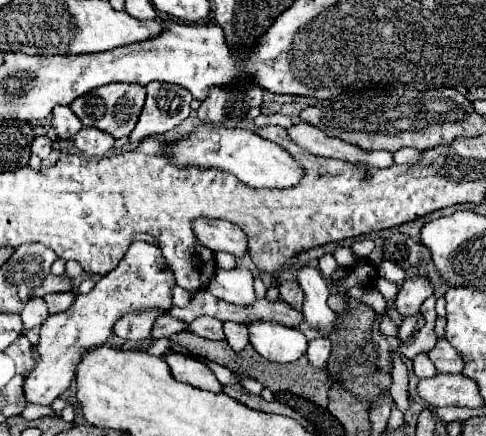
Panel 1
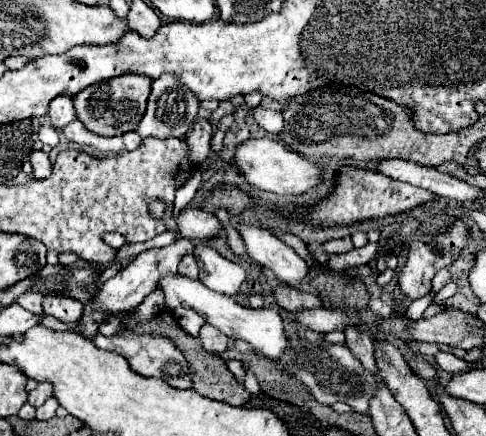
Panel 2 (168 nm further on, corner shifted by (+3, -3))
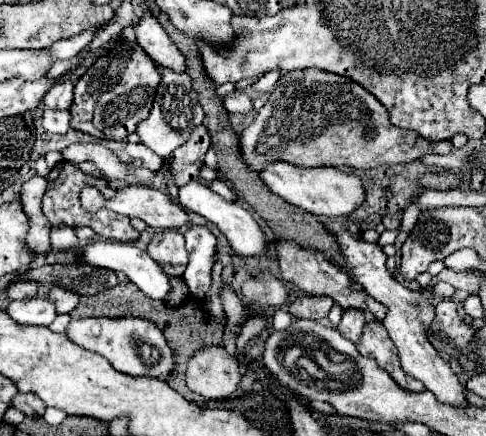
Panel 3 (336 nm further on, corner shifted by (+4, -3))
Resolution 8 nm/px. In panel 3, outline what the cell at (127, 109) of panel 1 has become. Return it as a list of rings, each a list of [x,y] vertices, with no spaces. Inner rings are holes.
[[[127,26],[117,38],[119,42],[131,42],[115,54],[107,54],[103,62],[97,62],[95,68],[87,70],[83,78],[75,84],[75,100],[71,106],[71,128],[91,134],[95,138],[107,140],[125,140],[135,132],[135,126],[149,116],[157,84],[161,82],[157,64],[137,46],[131,28]]]

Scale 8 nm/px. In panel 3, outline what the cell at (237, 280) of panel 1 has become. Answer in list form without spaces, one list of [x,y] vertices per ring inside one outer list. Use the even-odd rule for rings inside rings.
[[[191,226],[185,230],[185,240],[189,262],[183,282],[193,296],[203,298],[211,288],[211,274],[217,262],[217,238],[205,226]]]

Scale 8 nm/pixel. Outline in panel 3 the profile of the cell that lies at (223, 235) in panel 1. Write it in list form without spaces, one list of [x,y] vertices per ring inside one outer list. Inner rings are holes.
[[[131,182],[127,188],[117,190],[117,196],[109,202],[109,210],[115,210],[129,218],[141,218],[147,222],[147,226],[153,228],[181,230],[191,226],[185,208],[151,184]]]

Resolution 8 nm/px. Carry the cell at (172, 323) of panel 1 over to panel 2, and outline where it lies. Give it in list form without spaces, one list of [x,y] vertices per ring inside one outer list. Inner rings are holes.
[[[180,308],[180,310],[178,310],[178,324],[180,324],[188,334],[198,336],[198,330],[206,324],[206,320],[200,318],[200,316],[198,316],[196,312],[192,312],[192,310]]]

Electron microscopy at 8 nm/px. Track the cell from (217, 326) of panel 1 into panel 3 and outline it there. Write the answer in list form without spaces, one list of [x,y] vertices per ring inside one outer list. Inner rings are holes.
[[[201,346],[187,360],[187,386],[205,398],[227,398],[235,392],[239,378],[239,362],[223,346]]]

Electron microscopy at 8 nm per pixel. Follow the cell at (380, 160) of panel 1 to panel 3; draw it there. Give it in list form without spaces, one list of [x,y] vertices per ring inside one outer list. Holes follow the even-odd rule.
[[[231,92],[229,96],[225,96],[223,104],[229,112],[237,112],[237,114],[253,112],[253,102],[245,92]]]

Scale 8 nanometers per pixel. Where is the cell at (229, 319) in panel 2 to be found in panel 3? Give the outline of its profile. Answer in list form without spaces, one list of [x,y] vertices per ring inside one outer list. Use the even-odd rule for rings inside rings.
[[[91,242],[83,248],[79,248],[81,252],[81,262],[83,264],[91,264],[91,266],[101,266],[101,268],[109,268],[113,272],[125,272],[127,278],[137,284],[149,298],[153,300],[165,300],[167,294],[171,292],[171,276],[165,274],[161,270],[161,266],[141,248],[133,246],[133,244],[111,244],[111,242]]]

